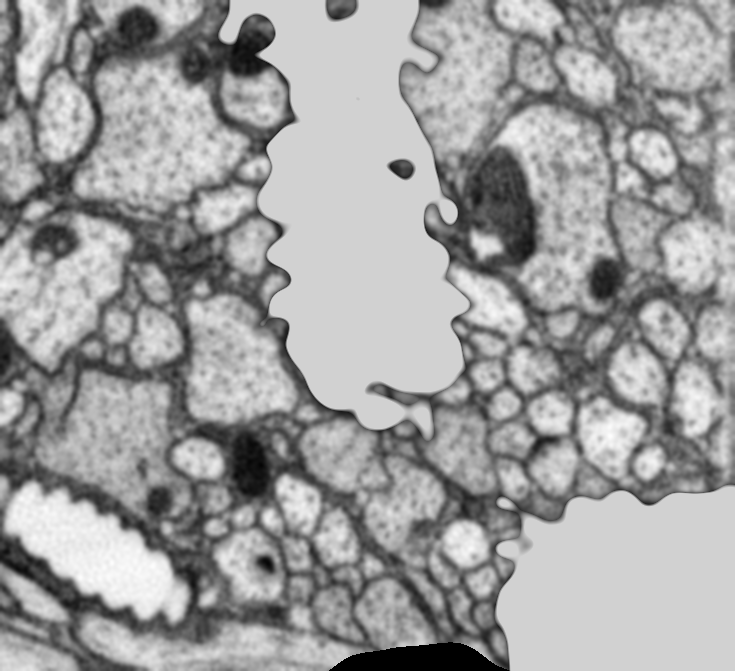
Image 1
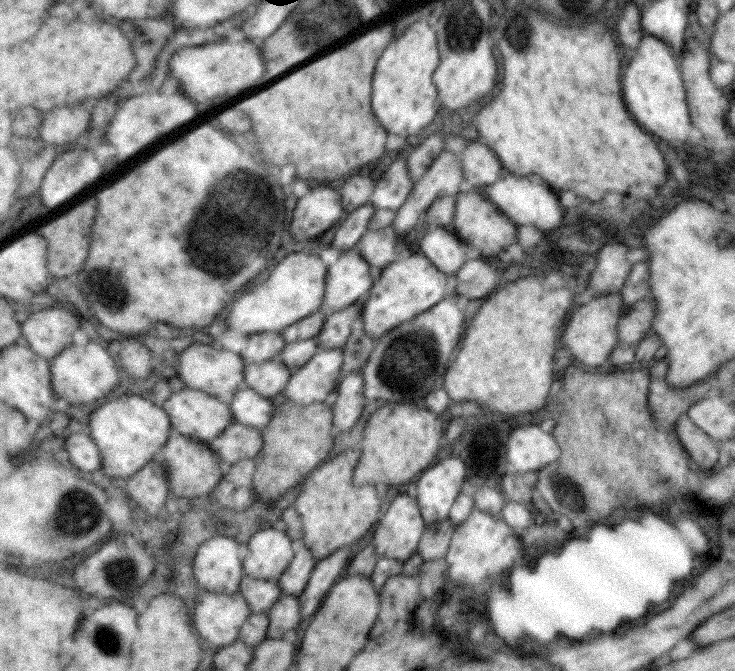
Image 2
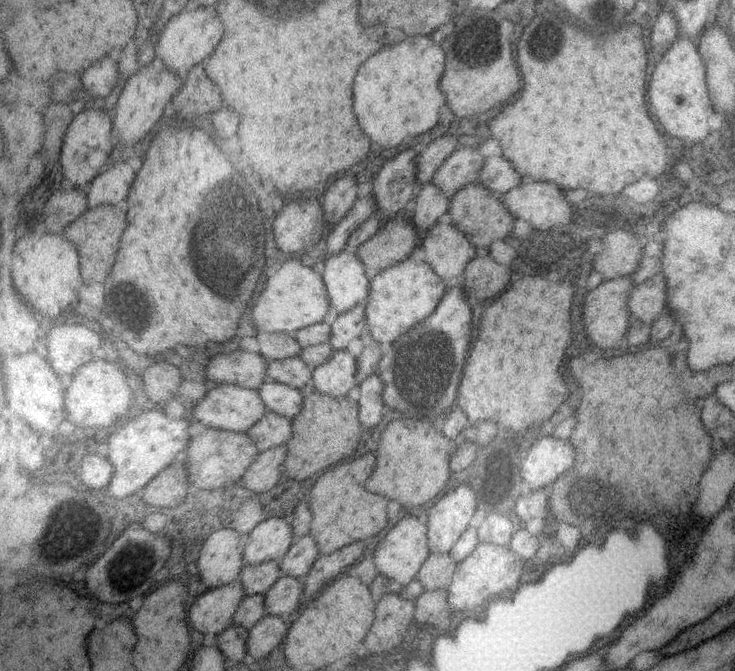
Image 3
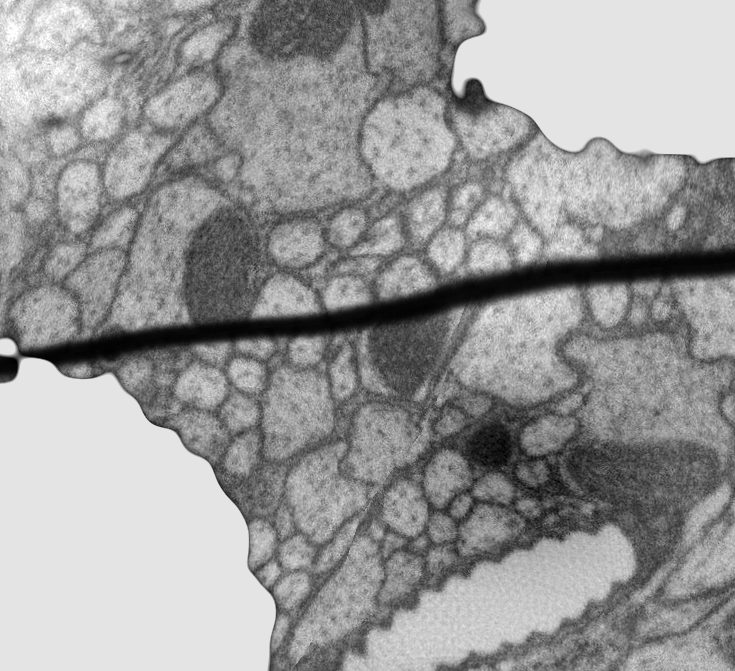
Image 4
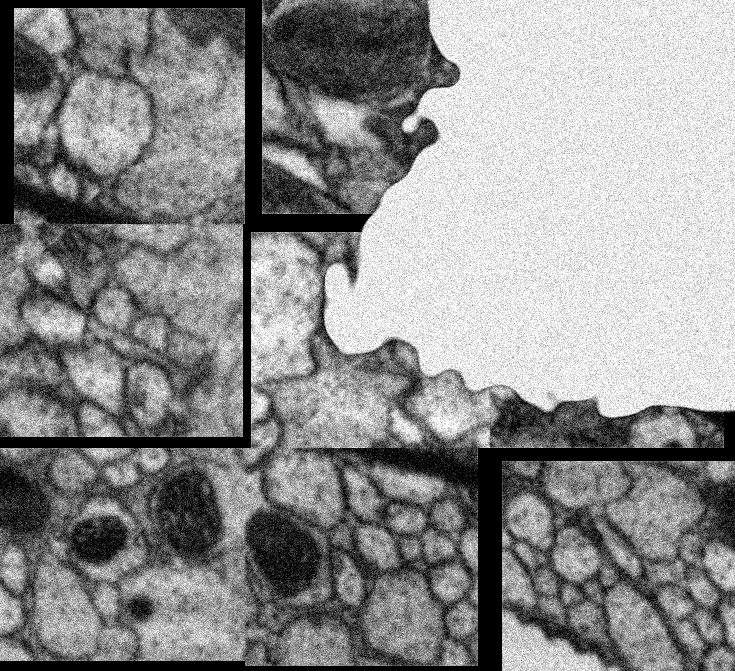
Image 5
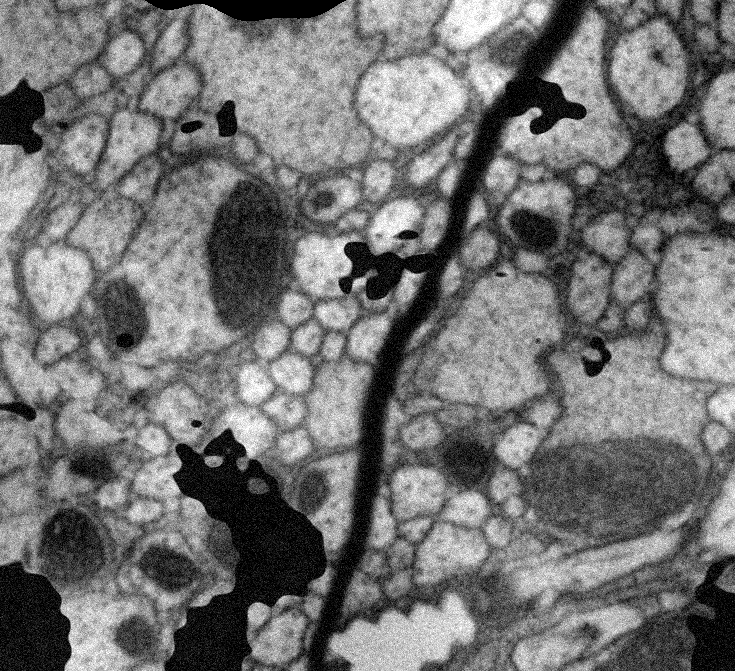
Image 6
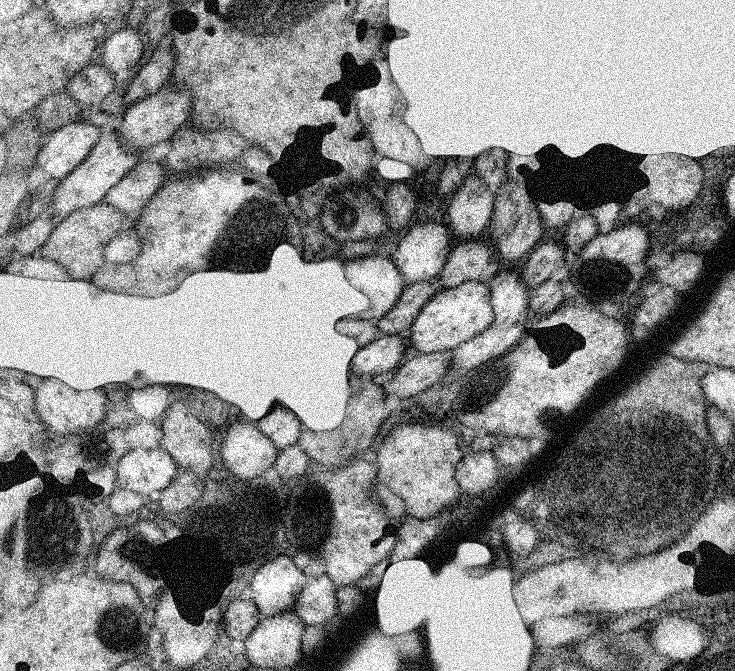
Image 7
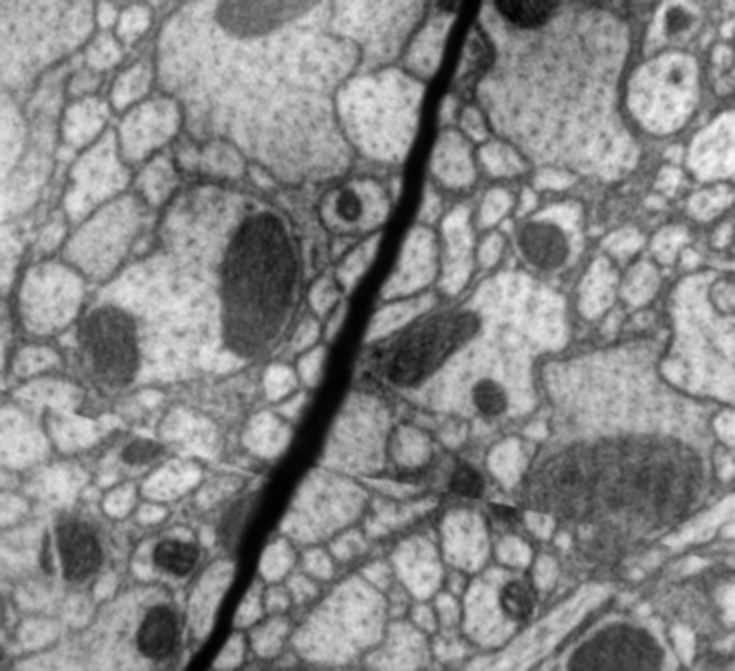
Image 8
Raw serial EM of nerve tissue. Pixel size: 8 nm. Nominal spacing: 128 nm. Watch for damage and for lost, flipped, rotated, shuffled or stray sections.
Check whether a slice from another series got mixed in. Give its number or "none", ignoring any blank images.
none

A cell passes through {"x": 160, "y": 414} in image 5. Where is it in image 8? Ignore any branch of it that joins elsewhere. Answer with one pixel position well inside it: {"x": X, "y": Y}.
{"x": 85, "y": 119}

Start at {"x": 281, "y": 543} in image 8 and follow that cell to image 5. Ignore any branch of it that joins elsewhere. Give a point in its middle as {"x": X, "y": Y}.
{"x": 705, "y": 596}

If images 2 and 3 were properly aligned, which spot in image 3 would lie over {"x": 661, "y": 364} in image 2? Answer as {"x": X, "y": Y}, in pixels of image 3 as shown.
{"x": 675, "y": 342}

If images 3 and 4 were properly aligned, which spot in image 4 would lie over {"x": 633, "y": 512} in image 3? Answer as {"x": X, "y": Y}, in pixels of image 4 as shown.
{"x": 647, "y": 486}

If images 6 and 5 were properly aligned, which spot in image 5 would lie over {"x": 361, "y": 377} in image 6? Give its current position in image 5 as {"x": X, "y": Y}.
{"x": 377, "y": 580}

